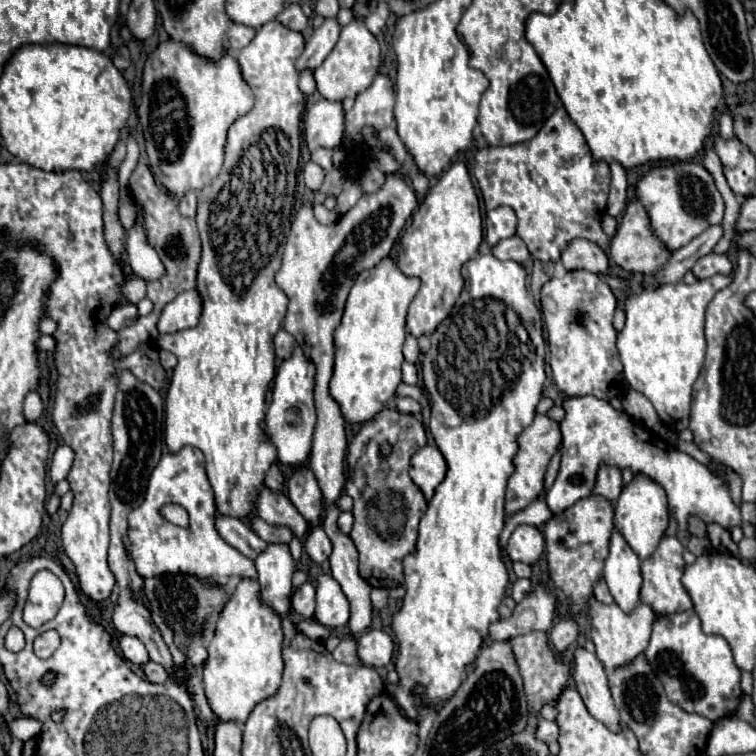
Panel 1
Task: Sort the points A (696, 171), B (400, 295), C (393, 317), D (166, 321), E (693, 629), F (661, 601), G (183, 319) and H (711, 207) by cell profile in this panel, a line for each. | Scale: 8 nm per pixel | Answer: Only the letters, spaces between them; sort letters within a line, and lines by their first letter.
A H
B C
D G
E
F

